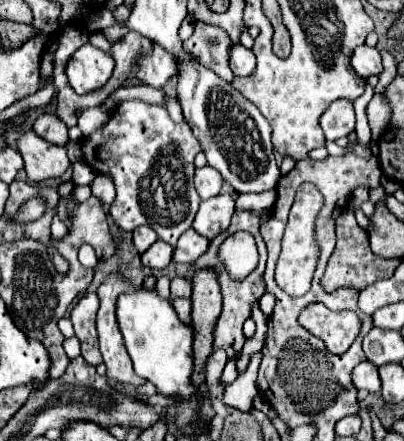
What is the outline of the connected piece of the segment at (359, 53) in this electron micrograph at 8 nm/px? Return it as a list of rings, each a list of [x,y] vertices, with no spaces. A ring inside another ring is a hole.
[[[361,44],[353,50],[351,54],[351,66],[355,72],[367,79],[372,75],[379,75],[383,66],[381,66],[381,56],[377,52],[377,48],[371,48],[367,44]]]

